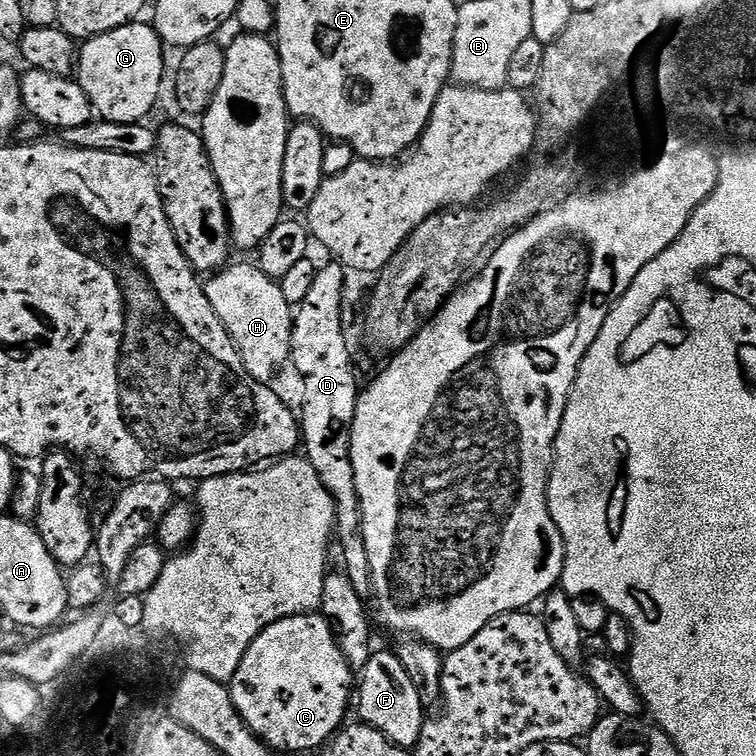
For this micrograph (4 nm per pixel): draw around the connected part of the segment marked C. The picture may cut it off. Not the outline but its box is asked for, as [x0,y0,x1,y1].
[230,612,354,753]

